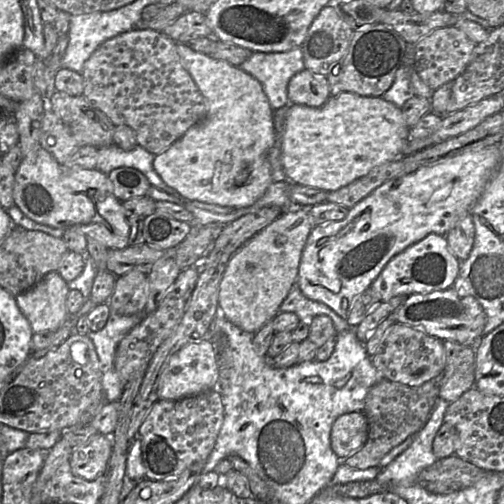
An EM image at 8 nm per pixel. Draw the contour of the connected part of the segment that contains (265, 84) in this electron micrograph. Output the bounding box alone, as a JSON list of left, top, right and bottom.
[239,48,306,110]

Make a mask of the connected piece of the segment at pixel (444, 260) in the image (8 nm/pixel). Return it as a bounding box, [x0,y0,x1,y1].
[370,233,460,301]

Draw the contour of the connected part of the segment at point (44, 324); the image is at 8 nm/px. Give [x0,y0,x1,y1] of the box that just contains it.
[15,271,69,333]

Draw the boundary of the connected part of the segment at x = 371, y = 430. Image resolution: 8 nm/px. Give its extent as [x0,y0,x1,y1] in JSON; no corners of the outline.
[342,378,436,470]

